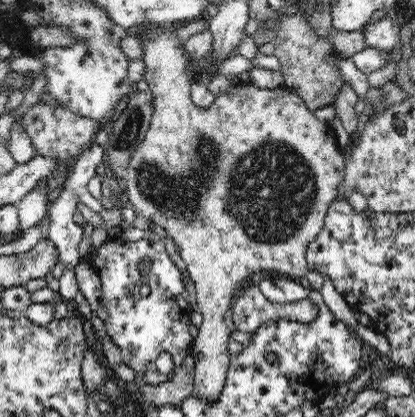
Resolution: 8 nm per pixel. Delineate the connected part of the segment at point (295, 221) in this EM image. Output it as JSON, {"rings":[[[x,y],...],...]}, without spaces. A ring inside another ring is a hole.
{"rings":[[[207,16],[199,17],[192,20],[186,25],[176,26],[173,23],[150,23],[144,21],[136,26],[126,28],[129,34],[134,35],[138,39],[138,44],[142,49],[142,55],[139,60],[144,64],[144,72],[142,80],[148,84],[148,91],[151,92],[151,118],[149,127],[145,130],[144,140],[138,144],[130,162],[124,182],[126,183],[126,195],[128,196],[129,205],[136,211],[137,215],[146,219],[153,228],[162,231],[164,234],[172,238],[176,251],[180,255],[180,260],[186,265],[189,278],[192,280],[196,290],[196,302],[198,310],[202,315],[202,325],[196,337],[191,354],[195,360],[195,380],[192,393],[206,399],[206,401],[216,400],[220,394],[221,388],[224,386],[227,370],[229,369],[228,341],[230,329],[226,325],[226,313],[231,311],[231,305],[236,298],[236,290],[240,286],[249,284],[246,280],[257,280],[261,272],[276,272],[283,274],[285,278],[292,280],[304,281],[306,274],[309,272],[308,263],[306,262],[306,254],[308,246],[312,240],[320,234],[324,224],[324,216],[332,204],[332,200],[336,198],[340,183],[346,175],[345,158],[341,147],[336,143],[336,136],[329,122],[320,121],[307,107],[307,104],[301,97],[284,86],[276,88],[258,88],[252,84],[241,84],[239,87],[231,87],[226,89],[222,94],[215,96],[214,100],[206,108],[200,108],[191,97],[191,79],[193,77],[192,59],[187,56],[184,44],[189,36],[200,32],[202,29],[209,27]]]}

